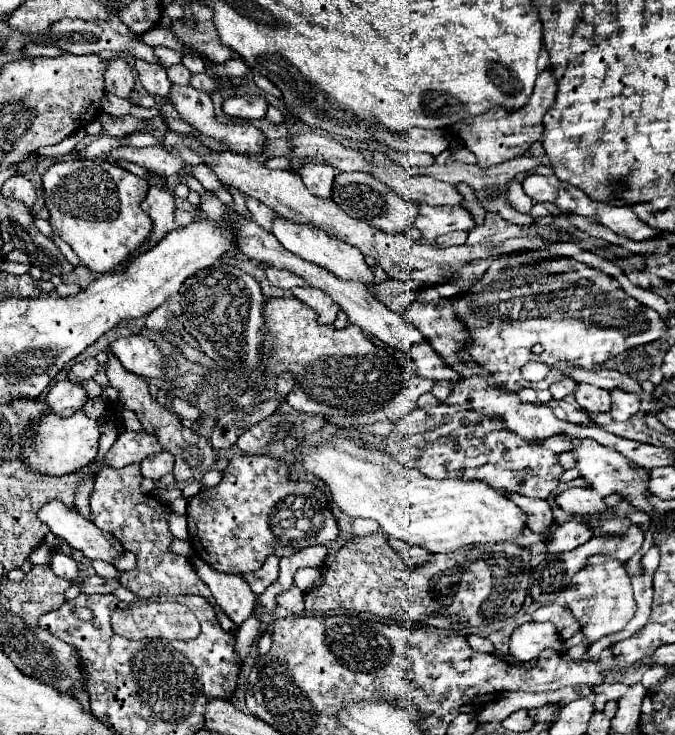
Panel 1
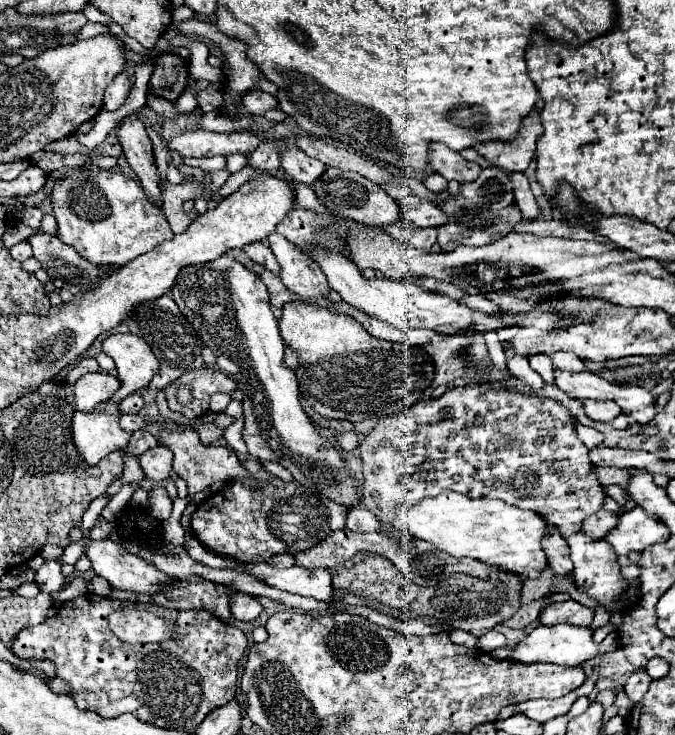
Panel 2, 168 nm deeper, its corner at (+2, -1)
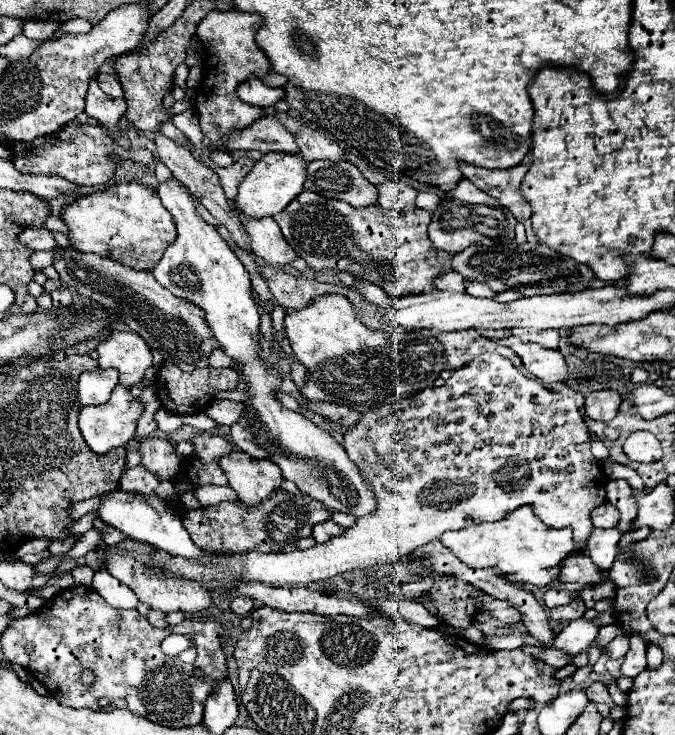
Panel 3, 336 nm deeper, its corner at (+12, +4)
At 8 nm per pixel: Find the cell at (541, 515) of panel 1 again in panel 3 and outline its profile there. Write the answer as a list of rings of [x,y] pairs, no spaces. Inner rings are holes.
[[[568,555],[564,559],[564,565],[560,565],[558,581],[562,583],[578,583],[578,585],[588,585],[588,583],[600,583],[600,569],[592,563],[590,557],[580,557],[580,555]]]

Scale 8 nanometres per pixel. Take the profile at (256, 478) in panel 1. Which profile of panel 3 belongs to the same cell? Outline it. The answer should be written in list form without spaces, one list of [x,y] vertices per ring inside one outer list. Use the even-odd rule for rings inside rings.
[[[276,489],[270,497],[260,501],[260,505],[244,505],[240,501],[222,501],[212,507],[200,507],[186,513],[182,519],[186,531],[192,541],[206,549],[218,553],[278,553],[284,545],[296,543],[302,537],[312,535],[312,527],[316,523],[324,523],[332,517],[332,511],[324,507],[324,503],[308,497],[294,495],[284,489]]]

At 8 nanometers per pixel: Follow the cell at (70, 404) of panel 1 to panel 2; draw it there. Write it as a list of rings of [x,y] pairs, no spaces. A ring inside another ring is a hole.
[[[104,372],[84,374],[76,384],[76,410],[80,412],[94,412],[94,408],[100,402],[106,402],[114,396],[114,392],[120,388],[118,378]]]

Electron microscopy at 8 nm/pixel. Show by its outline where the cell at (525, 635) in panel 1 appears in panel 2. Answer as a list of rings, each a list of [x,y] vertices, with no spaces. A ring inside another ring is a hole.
[[[558,624],[558,626],[540,626],[534,628],[514,650],[512,660],[516,662],[526,662],[526,664],[534,664],[534,662],[552,662],[552,664],[562,664],[562,666],[580,666],[592,658],[596,658],[598,654],[614,651],[620,647],[619,634],[617,632],[610,633],[601,643],[596,644],[592,640],[594,630],[588,626],[570,626],[570,624]]]

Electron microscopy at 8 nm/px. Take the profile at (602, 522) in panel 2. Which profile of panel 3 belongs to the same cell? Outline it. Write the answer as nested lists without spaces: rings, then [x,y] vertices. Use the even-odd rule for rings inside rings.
[[[606,501],[604,505],[596,507],[590,517],[592,517],[592,525],[594,527],[616,527],[616,523],[620,519],[620,513],[612,503]]]

